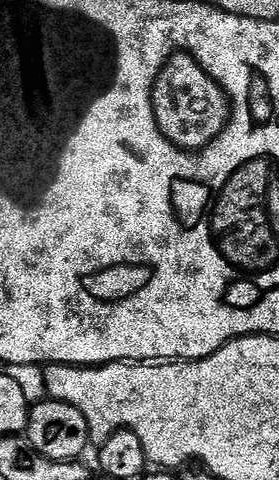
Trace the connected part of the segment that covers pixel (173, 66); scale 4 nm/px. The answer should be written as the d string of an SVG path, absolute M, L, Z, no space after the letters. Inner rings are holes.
M176 52L163 63L163 69L157 74L155 85L151 88L151 105L155 122L164 138L178 148L188 150L198 150L213 143L231 119L231 102L223 93L222 86L213 82L213 78L209 78L209 74L205 74L202 66L187 52Z

